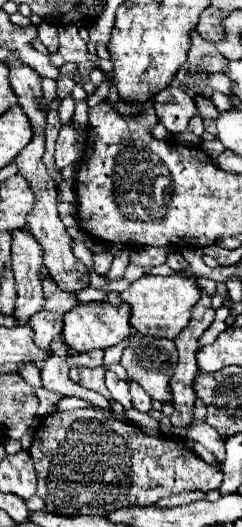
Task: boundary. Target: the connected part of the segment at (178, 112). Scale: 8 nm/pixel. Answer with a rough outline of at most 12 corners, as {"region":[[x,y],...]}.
{"region":[[180,86],[156,94],[158,122],[174,134],[196,114],[194,98]]}

